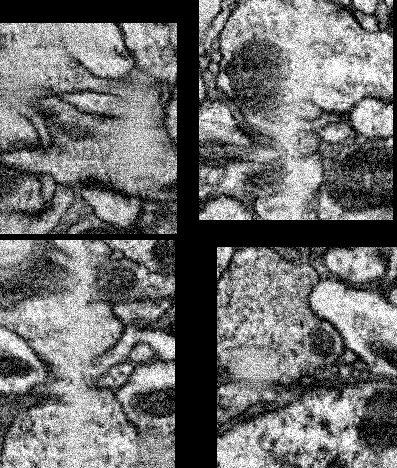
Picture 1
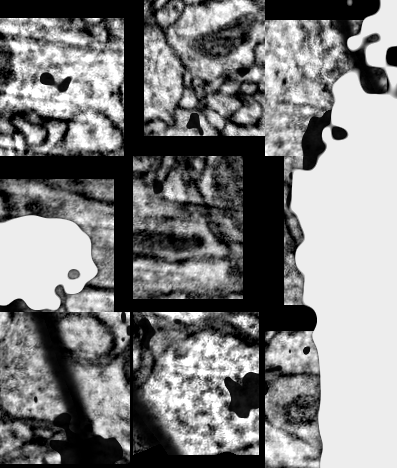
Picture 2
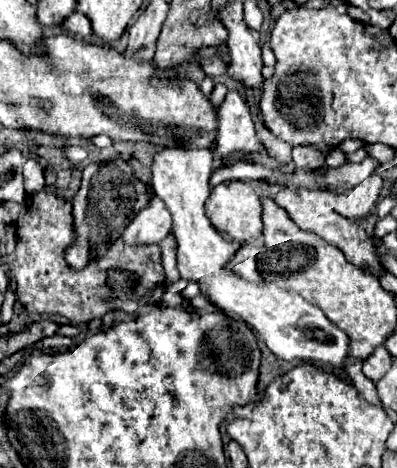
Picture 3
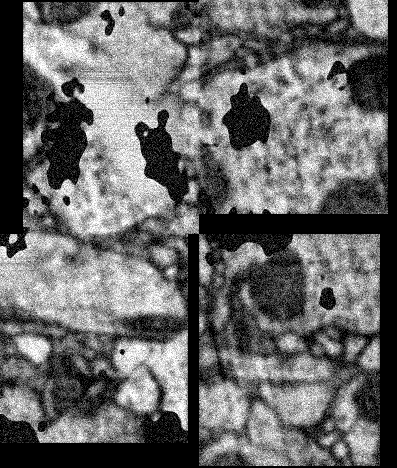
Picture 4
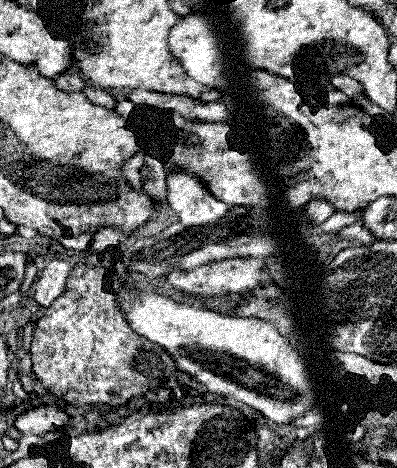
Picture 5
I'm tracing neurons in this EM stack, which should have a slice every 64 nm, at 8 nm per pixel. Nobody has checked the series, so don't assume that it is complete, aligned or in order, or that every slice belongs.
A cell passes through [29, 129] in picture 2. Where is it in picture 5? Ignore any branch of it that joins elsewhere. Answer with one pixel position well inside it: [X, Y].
[357, 231]

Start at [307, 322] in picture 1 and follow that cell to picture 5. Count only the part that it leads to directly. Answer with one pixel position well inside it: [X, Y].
[81, 345]

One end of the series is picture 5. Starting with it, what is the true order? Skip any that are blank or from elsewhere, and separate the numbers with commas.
5, 1, 2, 4, 3

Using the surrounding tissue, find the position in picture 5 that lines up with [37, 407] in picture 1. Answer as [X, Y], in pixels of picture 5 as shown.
[312, 440]

